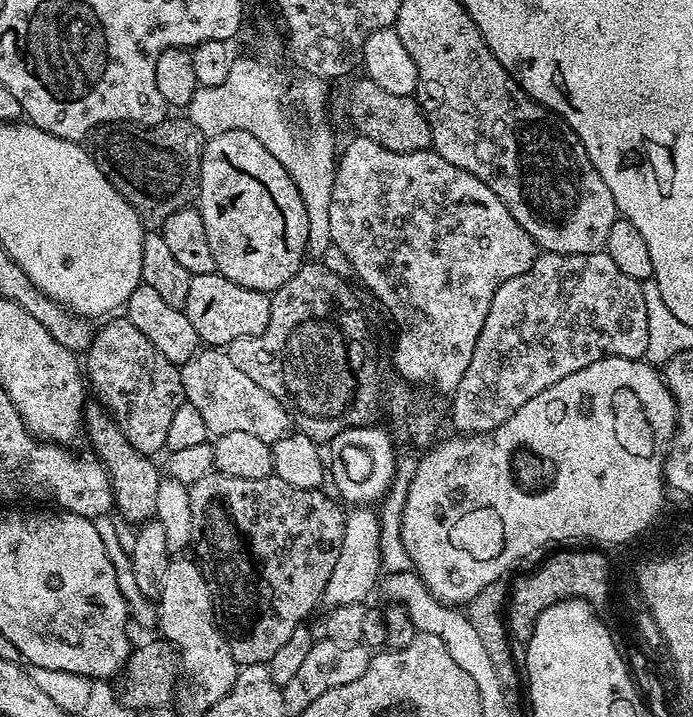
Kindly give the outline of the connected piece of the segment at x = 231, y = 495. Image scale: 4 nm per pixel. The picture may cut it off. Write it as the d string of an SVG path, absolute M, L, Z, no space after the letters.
M213 470L198 482L190 485L189 489L191 517L193 518L193 536L191 547L195 550L194 559L199 564L206 582L210 586L210 594L214 602L214 614L216 615L216 625L226 638L230 650L234 654L237 665L246 664L267 664L270 658L274 658L274 653L280 649L294 634L296 628L305 623L304 620L324 599L326 582L330 582L330 574L334 570L334 562L338 562L338 554L342 550L342 534L344 533L345 509L341 507L335 499L324 493L324 490L315 488L299 488L290 486L290 482L282 482L275 474L266 478L230 478L230 474L222 474Z

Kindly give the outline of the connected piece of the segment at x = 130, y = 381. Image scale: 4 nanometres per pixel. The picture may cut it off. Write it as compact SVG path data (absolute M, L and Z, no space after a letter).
M108 318L103 321L104 324L101 328L97 327L92 334L92 344L88 348L86 353L86 380L92 388L96 391L94 394L95 399L100 401L104 407L111 413L114 422L121 428L122 434L126 436L126 441L130 442L130 445L134 450L138 450L142 455L149 457L155 457L155 452L163 453L165 451L164 443L166 442L166 433L170 427L170 421L174 418L174 410L178 410L178 406L185 404L184 387L182 386L182 378L180 377L180 369L177 365L170 362L170 358L164 357L162 354L158 354L158 350L150 343L150 338L146 338L146 334L142 334L142 330L138 330L138 326L134 326L134 322L130 322L127 318L120 318L120 320L112 320L116 318Z

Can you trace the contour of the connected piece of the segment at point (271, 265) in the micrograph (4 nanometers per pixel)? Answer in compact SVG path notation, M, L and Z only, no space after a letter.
M227 130L203 141L200 154L200 182L198 207L202 222L206 222L206 238L214 254L216 271L250 290L273 293L281 288L305 263L307 244L307 216L302 196L285 167L244 130Z

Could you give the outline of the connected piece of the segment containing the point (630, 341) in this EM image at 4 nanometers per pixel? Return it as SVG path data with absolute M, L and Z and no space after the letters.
M541 251L530 270L518 274L518 278L510 278L510 282L502 282L494 294L494 302L490 302L490 314L482 322L474 358L470 358L462 382L458 382L450 396L452 424L456 427L453 429L460 434L494 430L510 414L522 410L530 398L538 398L542 390L554 386L554 382L562 382L562 378L570 378L574 370L582 370L590 362L611 356L642 360L646 337L646 298L642 298L640 281L622 274L607 252L567 256Z

